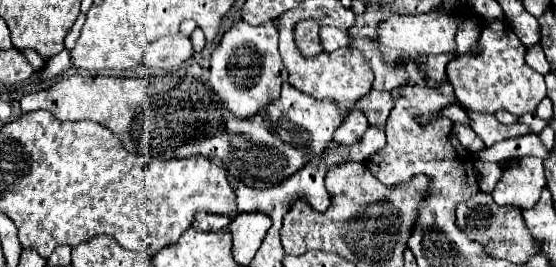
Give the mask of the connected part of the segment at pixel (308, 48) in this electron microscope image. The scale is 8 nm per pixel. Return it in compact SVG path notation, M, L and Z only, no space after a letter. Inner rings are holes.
M300 21L294 27L294 43L296 43L296 49L304 57L314 57L314 55L322 53L318 29L320 29L320 25L314 21Z

